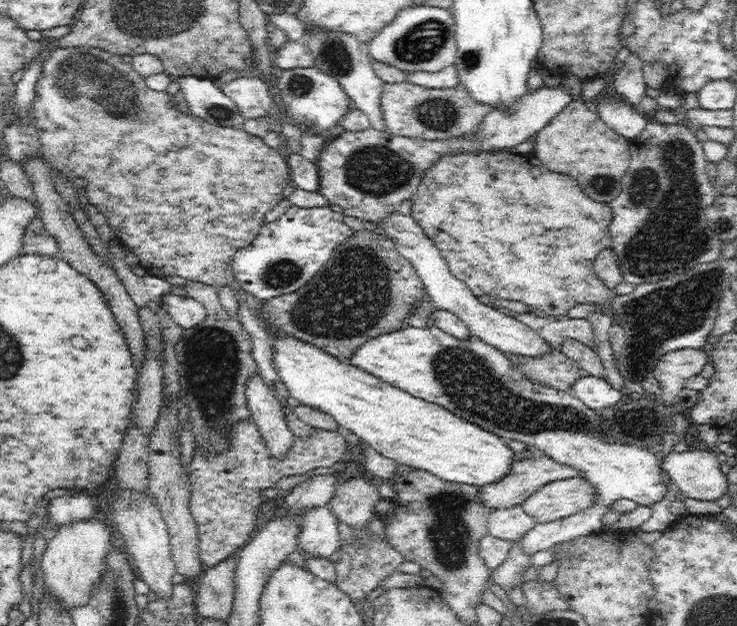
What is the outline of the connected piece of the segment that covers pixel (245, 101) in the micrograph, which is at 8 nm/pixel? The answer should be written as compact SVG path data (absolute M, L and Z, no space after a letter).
M238 77L221 89L246 119L264 118L274 105L273 89L259 77Z

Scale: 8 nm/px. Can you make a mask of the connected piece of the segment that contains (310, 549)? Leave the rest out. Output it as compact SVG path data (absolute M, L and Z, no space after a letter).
M329 507L309 509L301 521L298 550L307 556L330 558L339 550L339 521Z

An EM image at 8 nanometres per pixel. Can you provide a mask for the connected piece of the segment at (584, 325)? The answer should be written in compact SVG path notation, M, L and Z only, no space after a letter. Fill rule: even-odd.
M536 312L518 313L515 319L535 330L552 349L560 351L560 346L570 338L590 348L596 346L594 329L587 319L567 316L556 318Z

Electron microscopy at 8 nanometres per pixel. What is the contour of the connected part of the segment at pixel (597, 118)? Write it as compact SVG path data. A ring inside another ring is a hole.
M572 100L566 108L536 133L533 141L532 152L541 160L541 164L552 172L562 172L562 174L573 176L580 183L581 188L586 190L586 196L590 196L592 200L609 204L620 194L623 184L622 176L627 171L631 159L629 141L608 127L598 112L588 108L588 104L580 100Z

